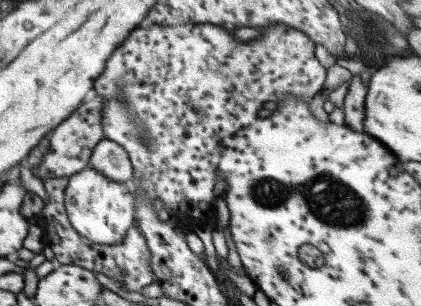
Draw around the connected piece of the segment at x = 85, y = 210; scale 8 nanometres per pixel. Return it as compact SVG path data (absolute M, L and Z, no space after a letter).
M90 166L67 178L63 193L66 219L82 237L92 244L119 242L134 221L134 195L131 185L112 181Z

